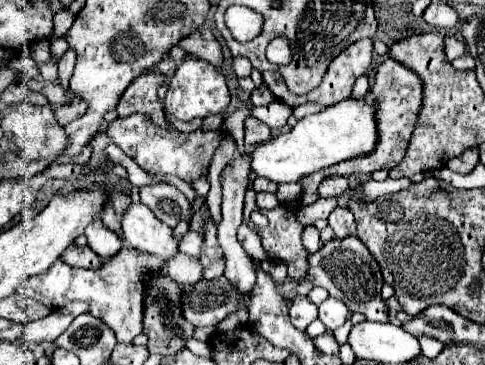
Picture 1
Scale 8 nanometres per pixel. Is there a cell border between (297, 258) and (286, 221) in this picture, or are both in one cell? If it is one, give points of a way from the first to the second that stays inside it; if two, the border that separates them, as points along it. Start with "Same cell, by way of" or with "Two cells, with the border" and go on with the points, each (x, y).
Same cell, by way of (287, 237)

